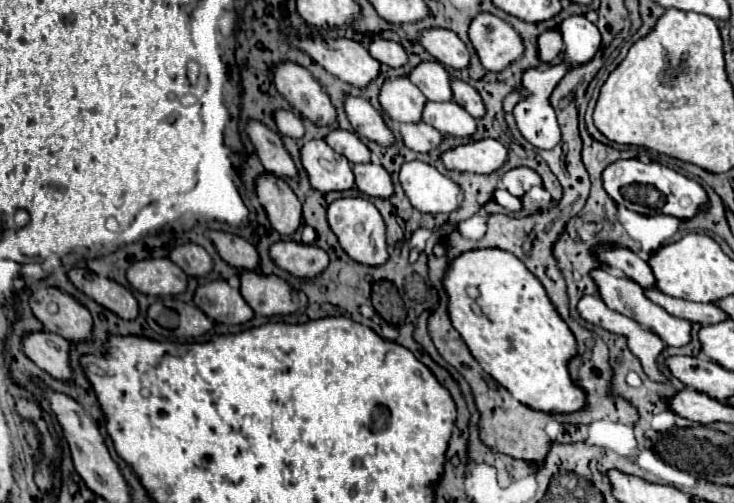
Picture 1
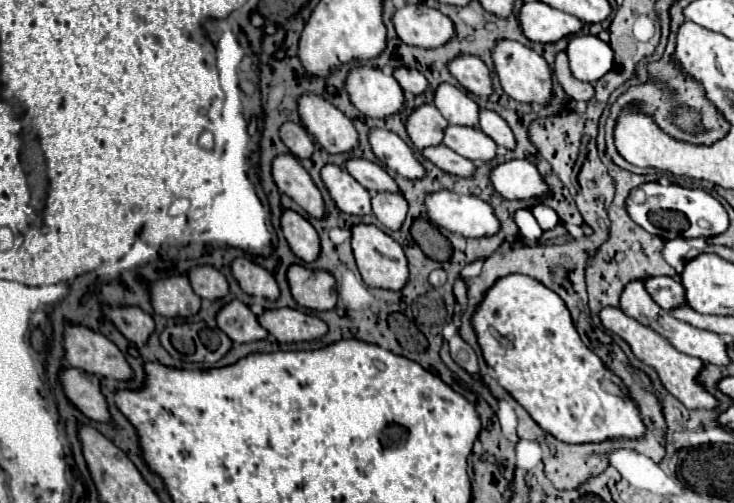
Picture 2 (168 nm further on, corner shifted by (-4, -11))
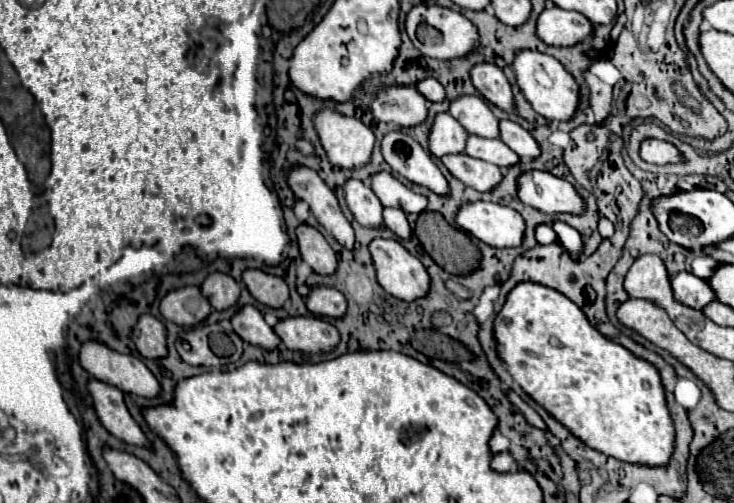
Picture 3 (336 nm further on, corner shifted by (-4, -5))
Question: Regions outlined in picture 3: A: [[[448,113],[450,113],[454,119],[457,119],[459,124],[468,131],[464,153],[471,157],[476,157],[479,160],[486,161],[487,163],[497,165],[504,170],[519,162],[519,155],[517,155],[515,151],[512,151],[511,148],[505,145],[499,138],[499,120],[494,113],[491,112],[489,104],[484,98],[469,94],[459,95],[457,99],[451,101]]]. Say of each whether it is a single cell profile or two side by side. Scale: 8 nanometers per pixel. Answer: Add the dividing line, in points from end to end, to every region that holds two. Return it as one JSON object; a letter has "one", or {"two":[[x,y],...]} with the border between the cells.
{"A":{"two":[[468,134],[483,136],[498,138]]}}

